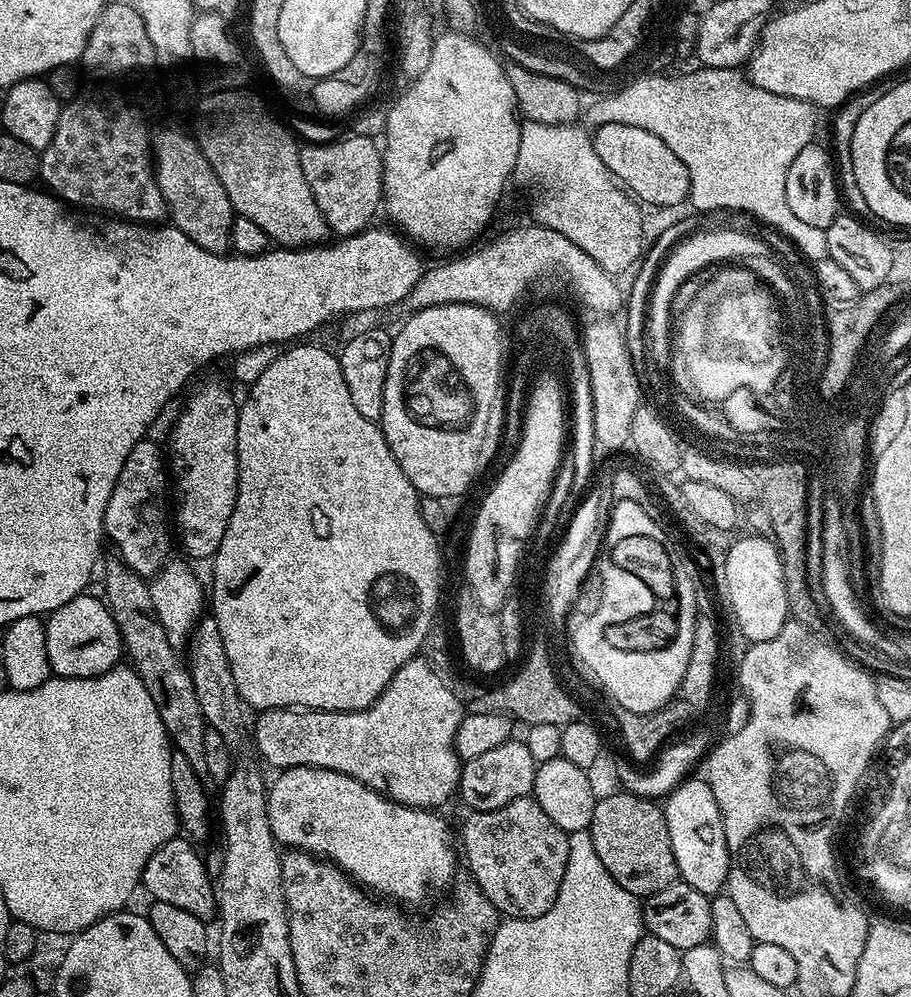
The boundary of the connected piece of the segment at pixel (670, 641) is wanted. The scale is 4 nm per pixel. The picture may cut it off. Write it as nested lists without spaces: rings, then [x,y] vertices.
[[[620,504],[620,508],[611,508],[598,557],[600,601],[572,636],[572,648],[577,658],[596,675],[595,683],[604,692],[608,691],[620,708],[631,712],[653,712],[661,708],[671,696],[675,696],[682,674],[686,674],[686,662],[690,662],[690,646],[694,642],[692,584],[688,584],[688,576],[684,576],[684,564],[680,564],[680,560],[676,560],[676,564],[668,564],[664,548],[668,548],[668,544],[664,544],[664,536],[656,532],[652,520],[648,520],[636,504]]]

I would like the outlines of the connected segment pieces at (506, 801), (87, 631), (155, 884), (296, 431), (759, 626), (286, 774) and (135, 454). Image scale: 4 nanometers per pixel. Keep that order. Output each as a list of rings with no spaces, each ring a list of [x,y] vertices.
[[[513,738],[502,742],[502,746],[494,746],[494,750],[478,754],[478,758],[463,761],[459,799],[464,799],[465,806],[472,812],[502,810],[502,806],[510,806],[510,802],[531,793],[537,767],[537,762],[530,758],[530,750],[526,750],[523,739]]]
[[[78,595],[66,602],[66,606],[58,606],[58,610],[47,613],[44,625],[46,654],[55,675],[66,678],[94,678],[106,674],[121,663],[120,628],[114,622],[112,610],[99,595],[88,595]]]
[[[173,838],[158,846],[158,850],[150,854],[150,862],[146,862],[144,867],[142,888],[152,895],[153,901],[161,900],[170,902],[170,906],[182,906],[182,910],[190,910],[190,914],[194,914],[199,920],[207,921],[208,916],[215,917],[218,912],[216,889],[213,877],[208,877],[210,872],[206,867],[205,857],[200,857],[192,847],[193,841],[188,838]]]
[[[296,342],[285,347],[277,355],[266,370],[247,389],[248,397],[242,400],[238,408],[238,438],[236,439],[236,453],[238,454],[238,490],[236,491],[236,501],[234,502],[234,514],[230,514],[230,526],[226,526],[226,534],[222,534],[222,546],[218,546],[214,559],[211,561],[212,567],[212,588],[210,584],[210,615],[218,622],[218,630],[222,634],[222,646],[226,646],[226,658],[230,662],[230,674],[234,674],[234,686],[238,686],[238,694],[244,700],[249,709],[267,710],[270,708],[299,708],[301,710],[315,710],[317,712],[353,712],[369,708],[373,702],[386,690],[390,678],[398,674],[398,670],[406,662],[417,659],[418,653],[423,649],[425,640],[433,631],[432,619],[436,616],[436,607],[440,604],[440,548],[438,537],[434,535],[422,522],[420,513],[420,493],[406,478],[402,466],[394,458],[390,446],[386,442],[379,423],[374,420],[362,418],[354,407],[354,401],[350,398],[350,389],[346,386],[346,378],[342,378],[342,366],[340,357],[335,351],[327,352],[324,348],[319,348],[312,342]]]
[[[767,535],[764,536],[733,539],[728,546],[725,560],[730,616],[733,621],[736,619],[741,634],[746,638],[745,641],[753,644],[774,638],[783,630],[784,623],[790,618],[780,551]]]
[[[298,766],[297,768],[283,769],[277,776],[280,777],[278,777],[273,784],[271,781],[271,783],[267,785],[268,821],[270,822],[270,830],[274,834],[277,845],[283,846],[288,850],[309,852],[312,856],[319,856],[322,860],[330,860],[333,864],[337,864],[341,870],[347,872],[357,884],[363,886],[369,893],[375,894],[385,901],[395,902],[400,906],[405,906],[404,904],[424,904],[435,892],[442,891],[444,887],[445,891],[445,889],[453,883],[454,877],[457,875],[455,872],[456,856],[458,860],[458,848],[454,843],[454,832],[448,829],[448,824],[440,817],[441,813],[439,811],[429,810],[427,808],[411,808],[405,804],[399,804],[383,796],[381,792],[376,792],[370,786],[366,786],[346,774],[335,772],[334,770],[326,770],[325,768]]]
[[[145,438],[130,450],[126,462],[122,462],[118,482],[114,482],[104,515],[104,536],[116,543],[115,555],[134,570],[134,574],[145,578],[155,576],[169,563],[172,540],[174,544],[174,532],[170,527],[170,496],[168,500],[170,468],[166,463],[165,449],[163,452],[160,448],[163,447],[157,441]]]

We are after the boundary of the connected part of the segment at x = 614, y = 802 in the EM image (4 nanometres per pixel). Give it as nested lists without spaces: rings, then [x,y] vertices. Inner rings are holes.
[[[616,790],[613,796],[601,795],[594,806],[590,831],[602,866],[610,870],[614,882],[618,882],[622,890],[630,890],[637,898],[647,898],[677,883],[674,850],[666,830],[664,809],[655,799],[638,797],[623,790]]]

